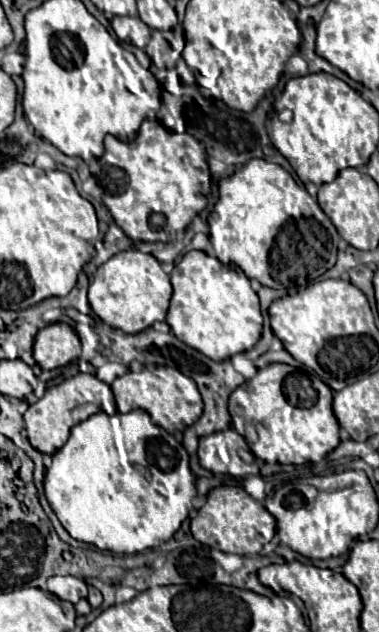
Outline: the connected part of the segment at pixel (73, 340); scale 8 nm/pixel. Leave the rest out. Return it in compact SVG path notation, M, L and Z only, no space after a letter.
M66 323L46 325L34 343L34 359L42 369L64 367L80 357L80 339Z

